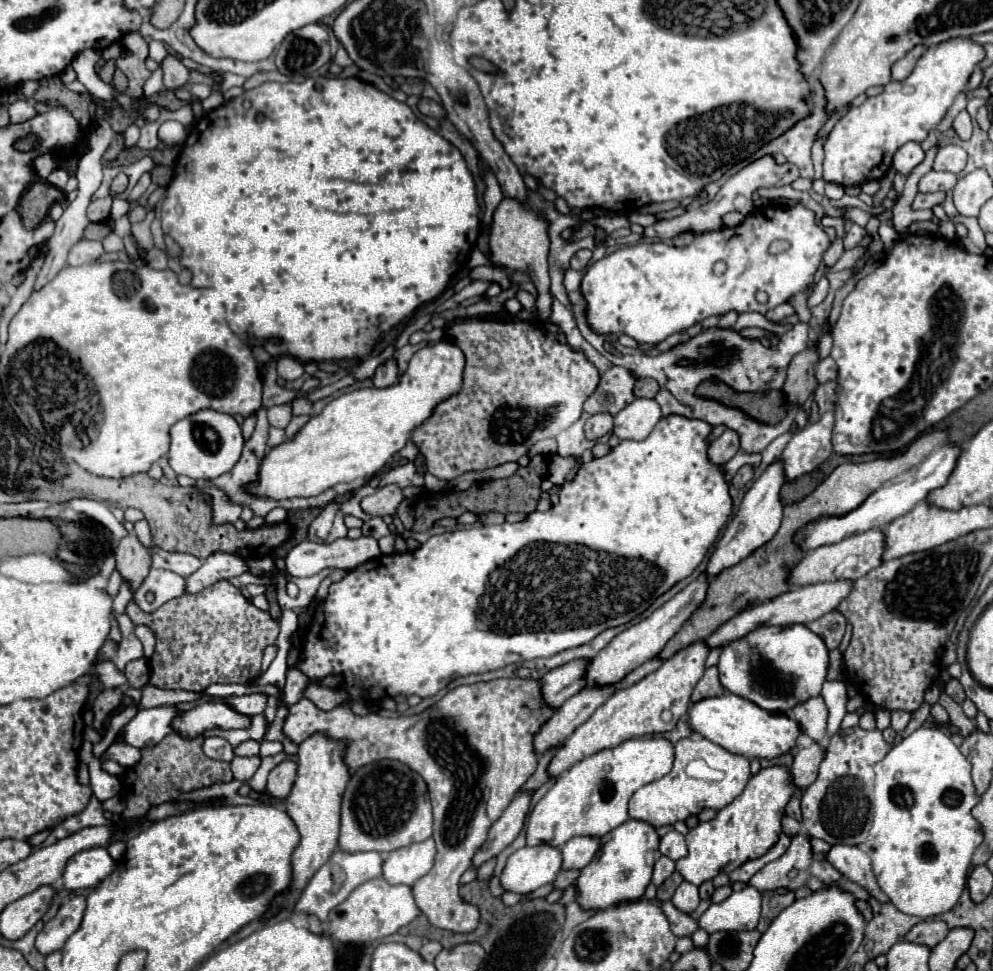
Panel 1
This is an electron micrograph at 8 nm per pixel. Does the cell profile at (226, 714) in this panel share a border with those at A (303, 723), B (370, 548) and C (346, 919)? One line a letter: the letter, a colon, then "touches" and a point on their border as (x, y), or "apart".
A: apart
B: apart
C: apart

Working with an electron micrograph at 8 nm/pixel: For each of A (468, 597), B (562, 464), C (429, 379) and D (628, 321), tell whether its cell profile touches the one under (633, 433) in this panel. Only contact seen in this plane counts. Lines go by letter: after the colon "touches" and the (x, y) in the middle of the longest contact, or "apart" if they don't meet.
A: touches (647, 436)
B: apart
C: apart
D: apart

